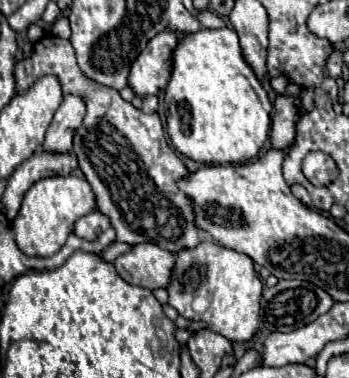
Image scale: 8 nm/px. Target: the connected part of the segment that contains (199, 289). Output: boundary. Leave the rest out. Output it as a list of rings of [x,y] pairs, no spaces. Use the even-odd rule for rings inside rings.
[[[201,242],[199,248],[191,248],[187,252],[177,254],[175,270],[173,270],[173,282],[167,286],[169,292],[169,304],[188,320],[201,320],[209,324],[209,330],[225,336],[231,342],[249,342],[257,330],[259,330],[259,300],[261,300],[263,284],[255,274],[253,260],[249,256],[243,256],[235,250],[221,248],[215,242]]]

